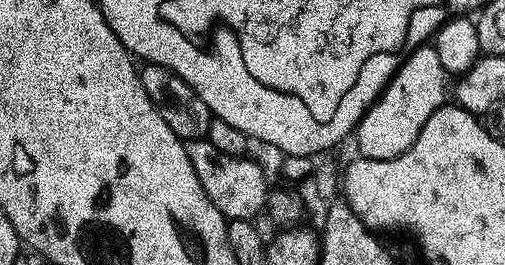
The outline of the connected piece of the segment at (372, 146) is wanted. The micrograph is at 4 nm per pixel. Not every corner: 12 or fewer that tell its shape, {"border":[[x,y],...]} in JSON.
{"border":[[434,46],[416,50],[363,116],[365,160],[401,158],[449,100]]}

